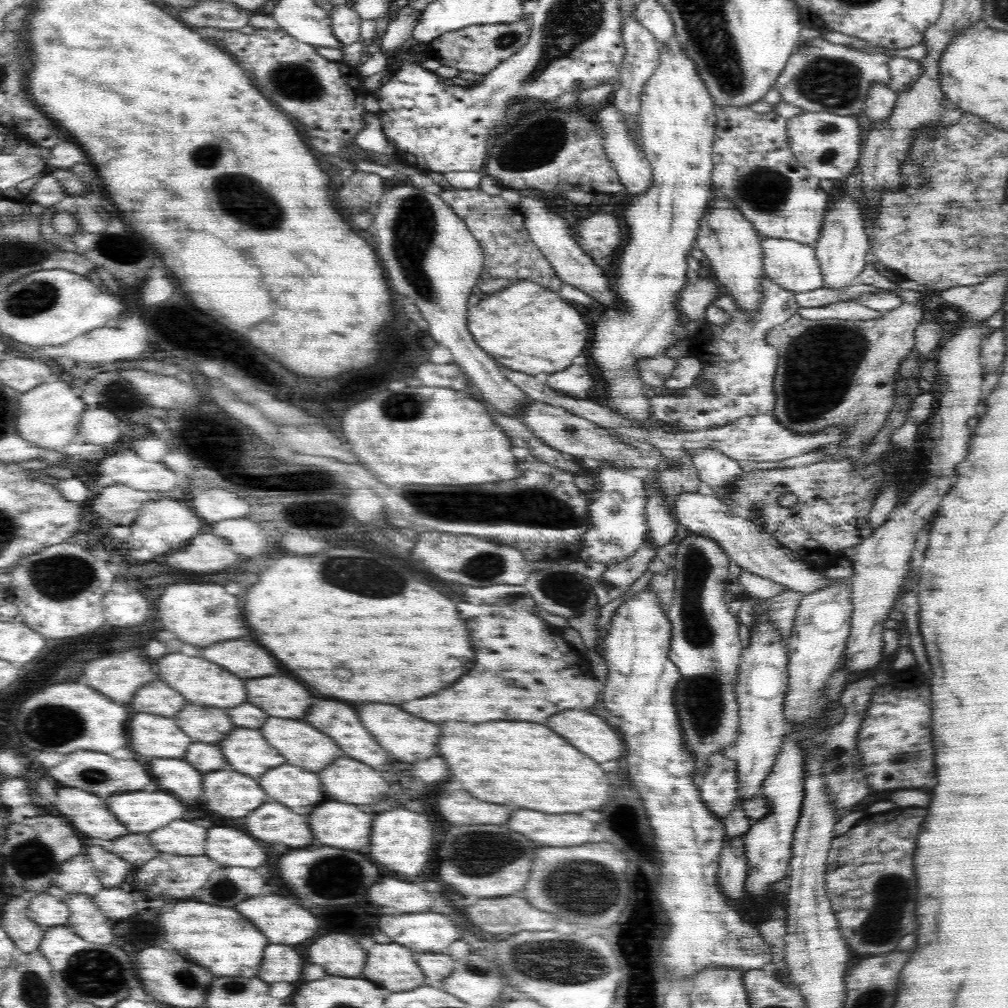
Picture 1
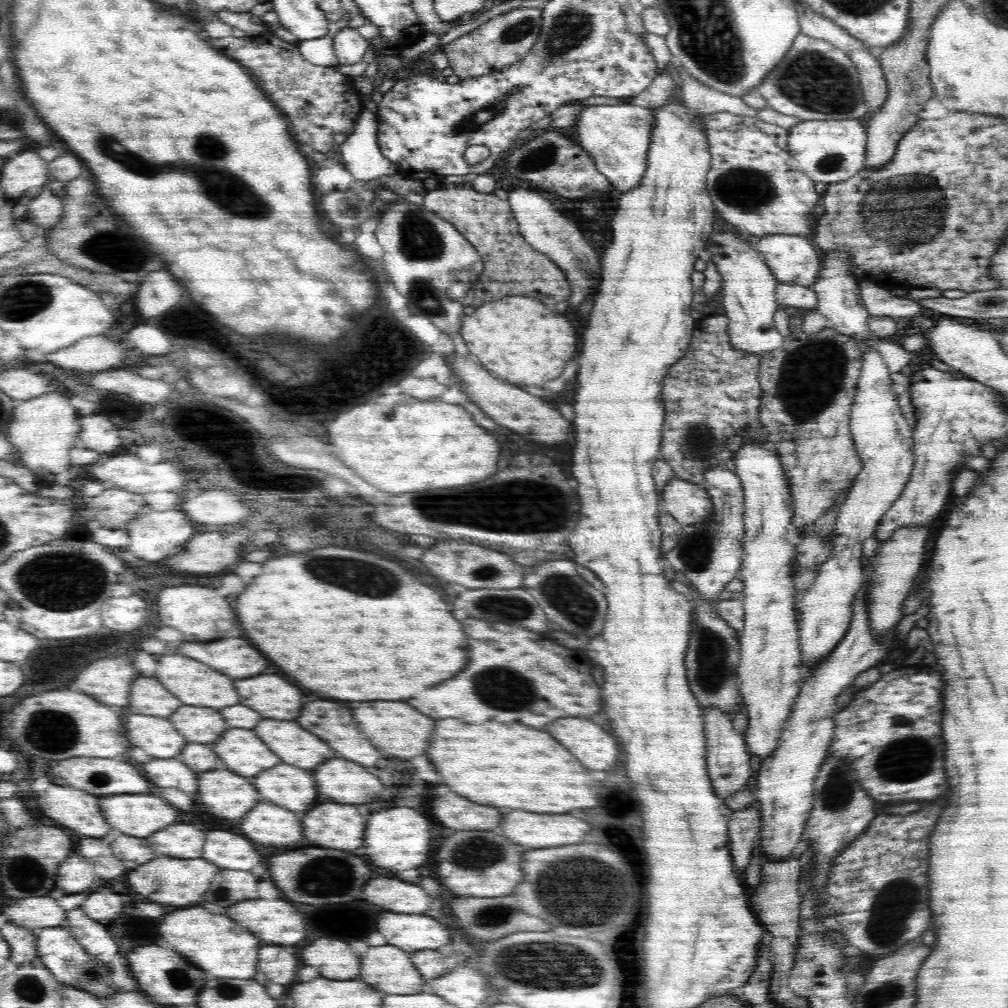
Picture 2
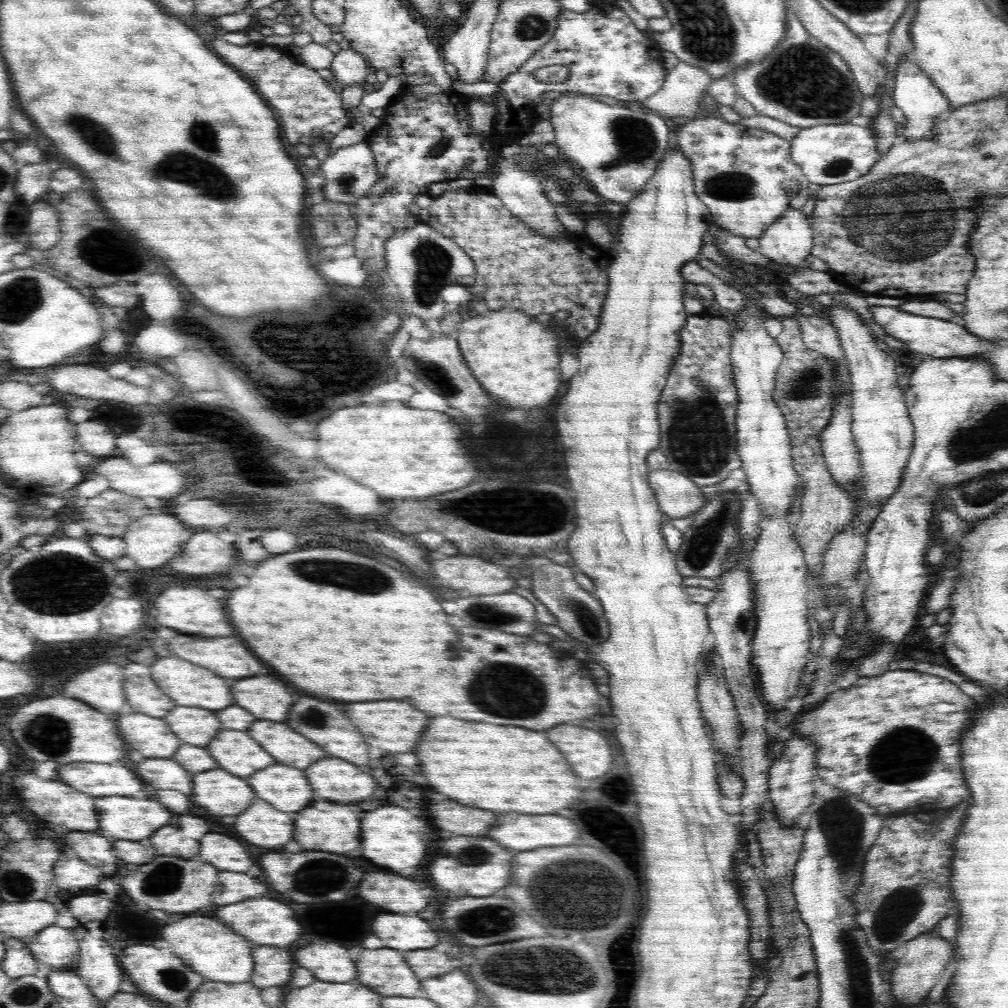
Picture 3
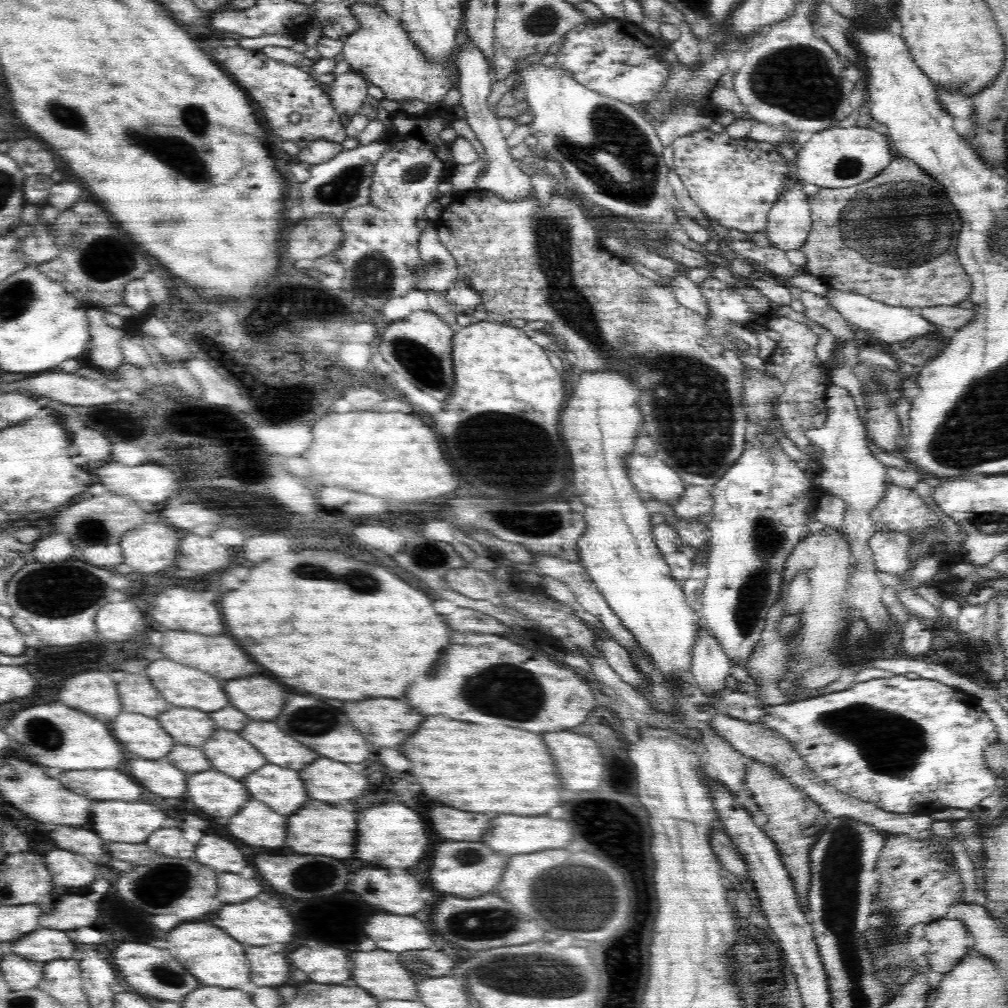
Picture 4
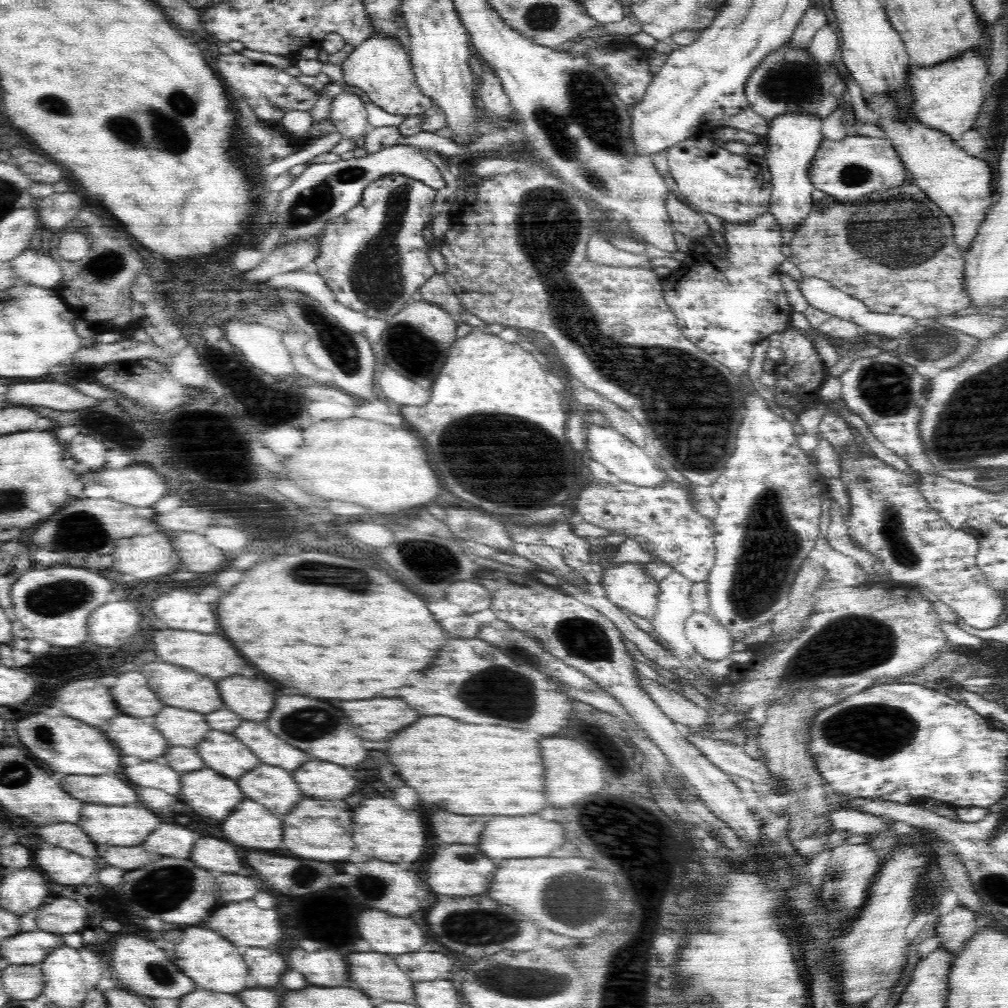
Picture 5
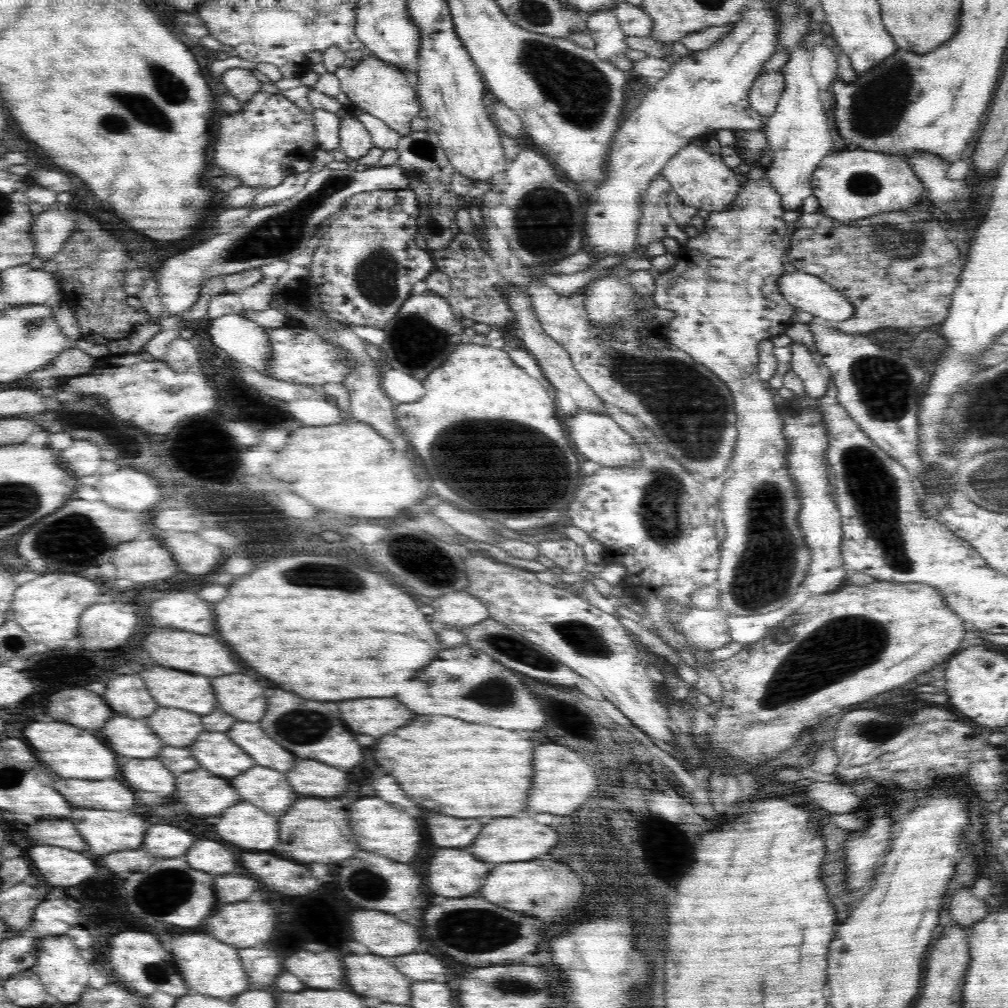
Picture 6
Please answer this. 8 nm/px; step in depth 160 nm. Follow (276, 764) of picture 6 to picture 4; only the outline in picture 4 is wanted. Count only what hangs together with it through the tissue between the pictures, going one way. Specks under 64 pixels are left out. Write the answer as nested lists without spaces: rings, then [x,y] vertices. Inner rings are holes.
[[[252,720],[248,722],[248,726],[240,730],[240,734],[252,746],[256,746],[272,764],[290,766],[292,770],[300,770],[318,758],[318,754],[314,754],[310,748],[302,746],[300,742],[290,738],[286,732],[278,730],[274,722]]]

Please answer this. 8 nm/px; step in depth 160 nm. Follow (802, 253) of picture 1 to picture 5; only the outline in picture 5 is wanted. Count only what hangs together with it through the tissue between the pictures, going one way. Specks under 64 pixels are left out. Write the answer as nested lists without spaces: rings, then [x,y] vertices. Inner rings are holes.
[[[786,113],[769,121],[769,131],[765,135],[768,149],[764,155],[772,177],[769,211],[782,229],[796,230],[813,209],[812,192],[815,188],[808,170],[816,150],[825,140],[822,122],[823,119],[810,113]]]

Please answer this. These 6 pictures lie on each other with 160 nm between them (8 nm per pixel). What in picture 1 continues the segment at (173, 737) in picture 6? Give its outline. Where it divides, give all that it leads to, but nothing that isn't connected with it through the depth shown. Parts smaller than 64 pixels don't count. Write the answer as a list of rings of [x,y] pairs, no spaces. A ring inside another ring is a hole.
[[[192,706],[174,716],[180,730],[184,730],[194,742],[220,742],[234,728],[234,722],[224,710],[212,706]]]

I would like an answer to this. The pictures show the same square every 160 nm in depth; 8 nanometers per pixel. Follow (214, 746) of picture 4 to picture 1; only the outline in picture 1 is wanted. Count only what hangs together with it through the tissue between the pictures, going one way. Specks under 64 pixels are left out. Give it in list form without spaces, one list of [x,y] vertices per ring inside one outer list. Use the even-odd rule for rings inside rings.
[[[234,728],[218,742],[218,748],[238,772],[248,776],[262,776],[266,770],[286,762],[282,754],[268,746],[264,736],[252,728]]]

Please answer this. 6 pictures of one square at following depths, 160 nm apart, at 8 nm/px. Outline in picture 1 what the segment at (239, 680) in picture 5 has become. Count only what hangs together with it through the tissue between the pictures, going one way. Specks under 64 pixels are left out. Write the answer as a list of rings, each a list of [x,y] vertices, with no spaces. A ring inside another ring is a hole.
[[[266,676],[246,682],[248,702],[278,718],[300,718],[318,702],[302,684],[288,676]]]

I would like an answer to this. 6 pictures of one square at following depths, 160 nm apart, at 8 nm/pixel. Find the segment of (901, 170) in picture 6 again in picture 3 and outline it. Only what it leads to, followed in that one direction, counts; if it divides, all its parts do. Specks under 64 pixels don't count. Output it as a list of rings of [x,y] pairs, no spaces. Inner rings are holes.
[[[850,122],[802,128],[790,143],[792,160],[802,169],[808,182],[821,186],[856,180],[868,174],[881,157],[870,127]]]

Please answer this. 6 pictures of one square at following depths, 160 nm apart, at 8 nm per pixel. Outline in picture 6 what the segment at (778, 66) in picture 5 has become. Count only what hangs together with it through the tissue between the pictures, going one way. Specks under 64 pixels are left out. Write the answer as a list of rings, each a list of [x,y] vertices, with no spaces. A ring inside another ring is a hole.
[[[764,72],[752,83],[749,92],[750,106],[767,118],[774,114],[784,90],[784,77],[778,72]]]

